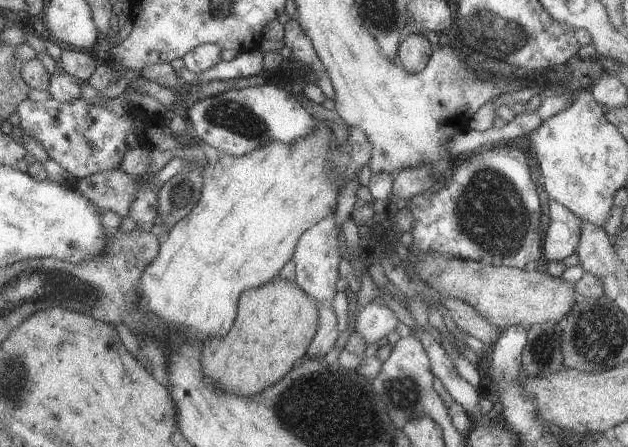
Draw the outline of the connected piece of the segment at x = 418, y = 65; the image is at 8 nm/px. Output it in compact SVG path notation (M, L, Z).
M409 33L399 46L398 64L408 73L422 72L428 66L433 52L431 42L423 34Z

